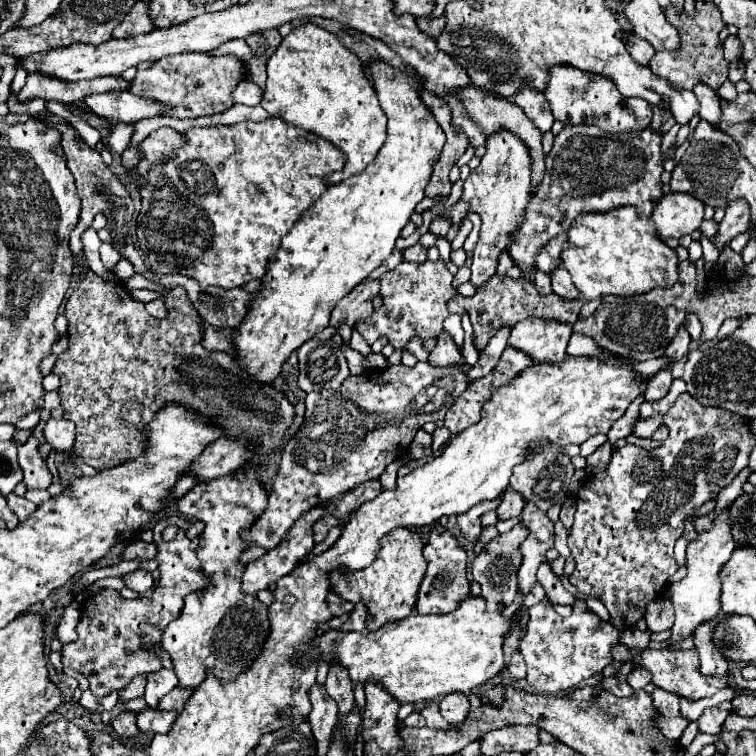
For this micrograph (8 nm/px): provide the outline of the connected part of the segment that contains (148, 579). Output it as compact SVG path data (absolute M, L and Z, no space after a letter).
M133 571L133 573L127 573L127 575L123 577L123 581L127 583L129 589L133 589L133 591L137 591L137 593L141 593L141 595L143 595L147 589L151 589L151 585L153 585L153 577L151 577L149 571Z

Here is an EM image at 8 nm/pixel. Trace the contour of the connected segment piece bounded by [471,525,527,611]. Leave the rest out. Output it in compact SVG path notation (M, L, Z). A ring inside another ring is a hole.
M515 525L511 531L497 535L473 561L473 579L481 585L481 597L487 601L487 611L497 611L499 607L507 607L517 595L517 569L521 565L519 545L527 537L527 529L523 525Z

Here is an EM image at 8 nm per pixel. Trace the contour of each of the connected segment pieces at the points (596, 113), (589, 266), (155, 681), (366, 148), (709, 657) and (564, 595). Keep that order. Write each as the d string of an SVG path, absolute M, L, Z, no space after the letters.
M553 65L549 67L549 81L545 89L545 99L551 105L553 117L563 125L597 125L609 133L639 133L649 127L653 109L645 99L627 101L615 87L609 77L599 77L597 73L585 73L571 65Z
M619 207L607 213L585 213L569 229L569 243L561 253L563 267L571 273L573 283L585 299L605 295L639 295L653 287L671 289L679 277L679 257L667 247L649 217L637 215L633 207Z
M159 669L155 673L147 673L147 685L145 685L145 701L151 709L157 707L159 699L167 695L173 687L177 687L177 675L173 669Z
M313 23L291 29L269 59L267 89L261 99L261 107L273 117L281 117L291 125L309 129L333 141L347 155L343 171L331 175L327 183L337 183L361 173L385 141L387 117L379 105L373 85L365 77L363 63L341 43L337 35Z
M719 619L699 625L695 629L695 637L693 637L695 649L701 659L701 673L707 677L727 677L727 671L729 671L729 663L721 657L719 649L713 647L713 643L711 643L711 633L713 633L717 621Z
M545 561L545 563L539 567L539 571L537 571L537 579L539 579L539 583L543 585L543 589L545 589L547 597L549 597L549 601L553 601L553 603L561 603L561 605L571 605L571 603L575 601L573 595L563 587L559 575L553 573L549 561Z

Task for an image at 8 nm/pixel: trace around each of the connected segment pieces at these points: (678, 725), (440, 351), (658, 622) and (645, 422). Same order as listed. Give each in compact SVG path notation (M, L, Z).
M680 715L671 718L665 716L656 717L654 721L663 735L671 740L678 740L686 727L691 723L691 721Z
M443 331L437 337L437 347L429 353L429 365L437 365L437 367L459 365L459 367L463 367L463 355L449 333Z
M661 595L661 597L657 597L657 601L649 603L649 609L645 613L645 621L647 621L647 627L651 633L671 629L673 619L675 619L675 613L673 613L673 605L667 595Z
M655 415L649 419L637 419L633 423L633 435L637 437L653 437L653 433L661 427L663 423L663 415Z

